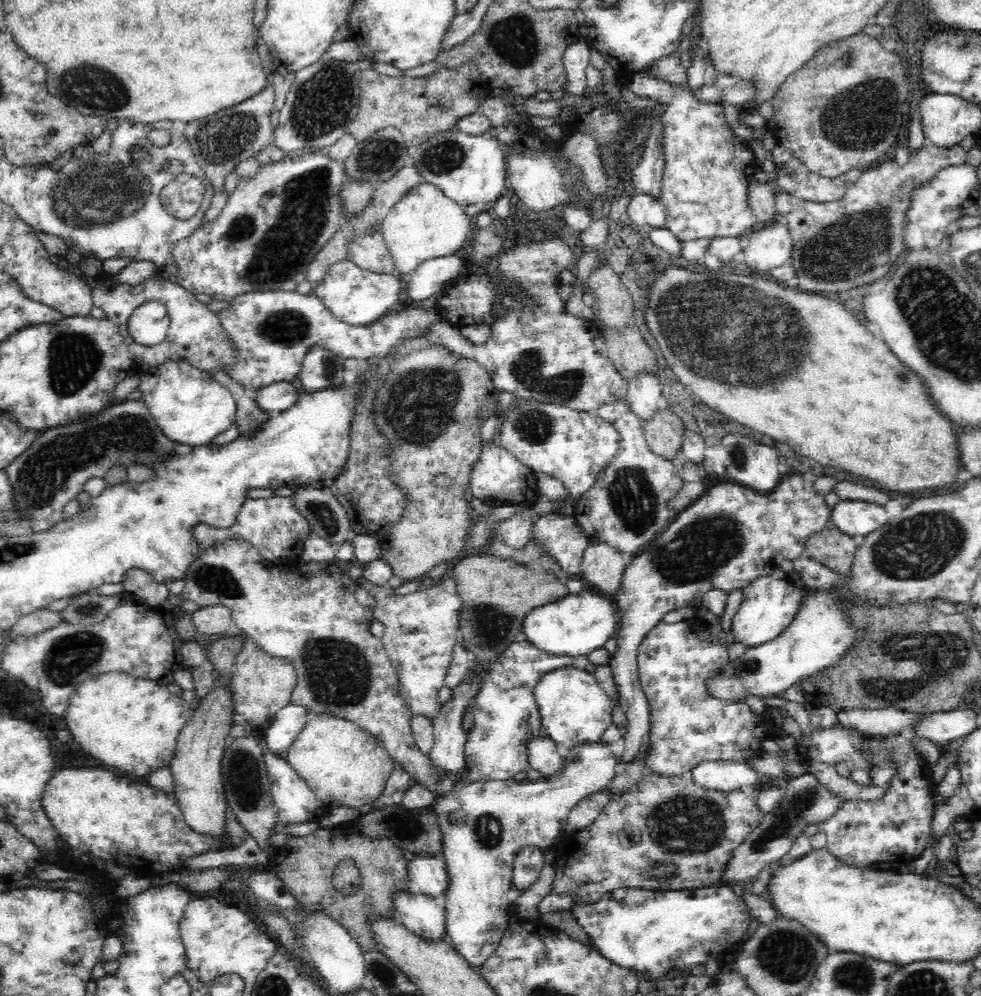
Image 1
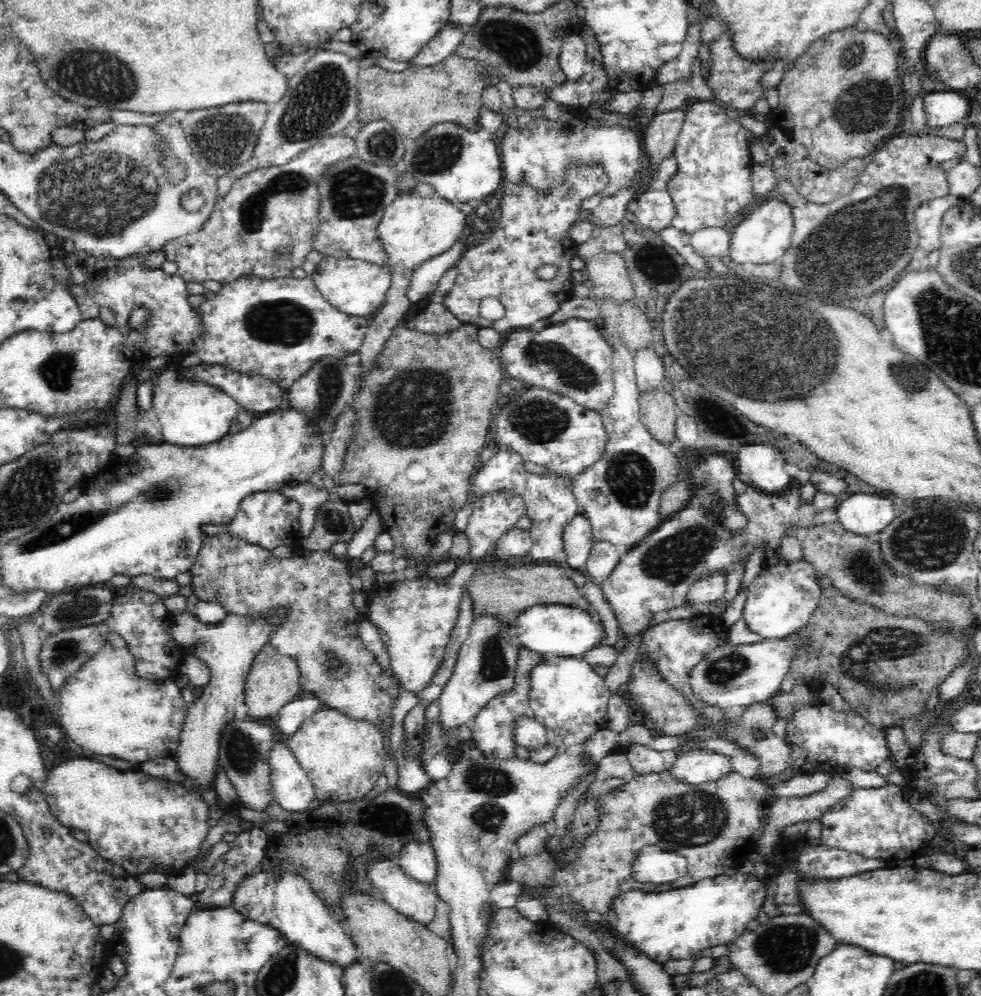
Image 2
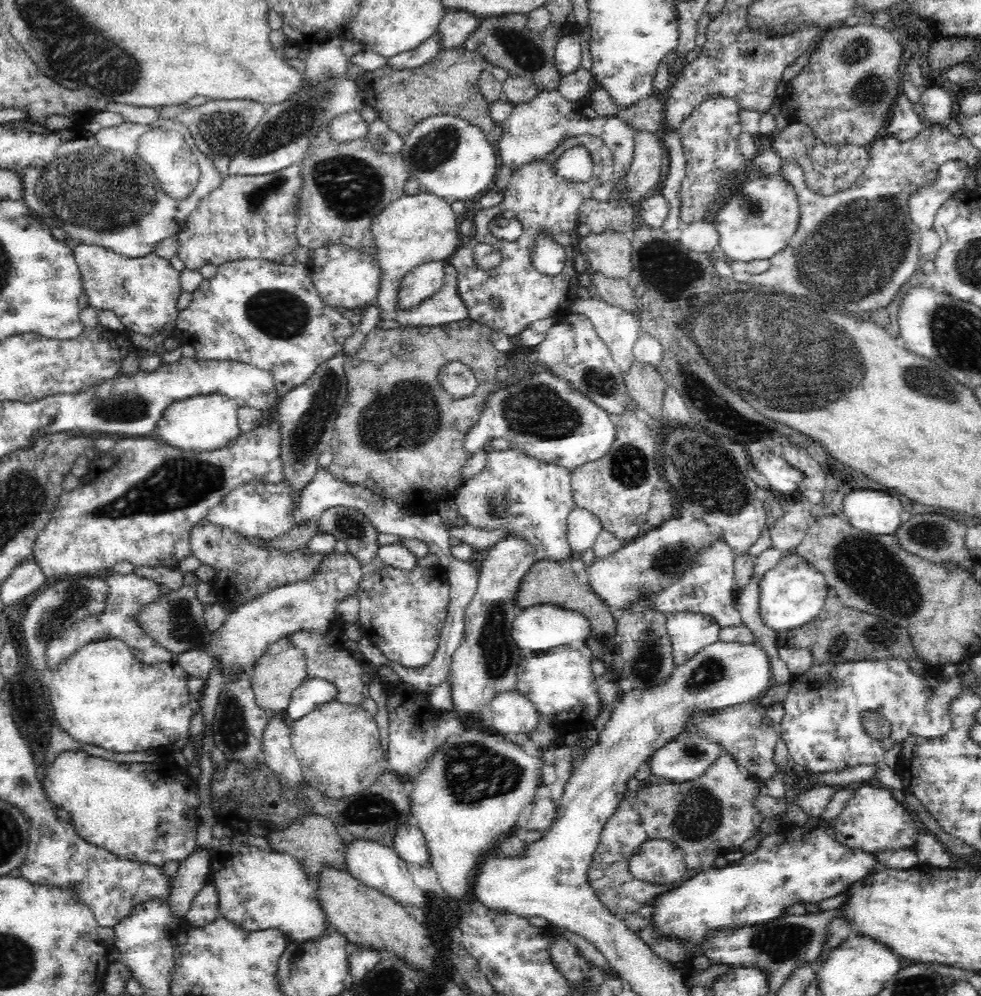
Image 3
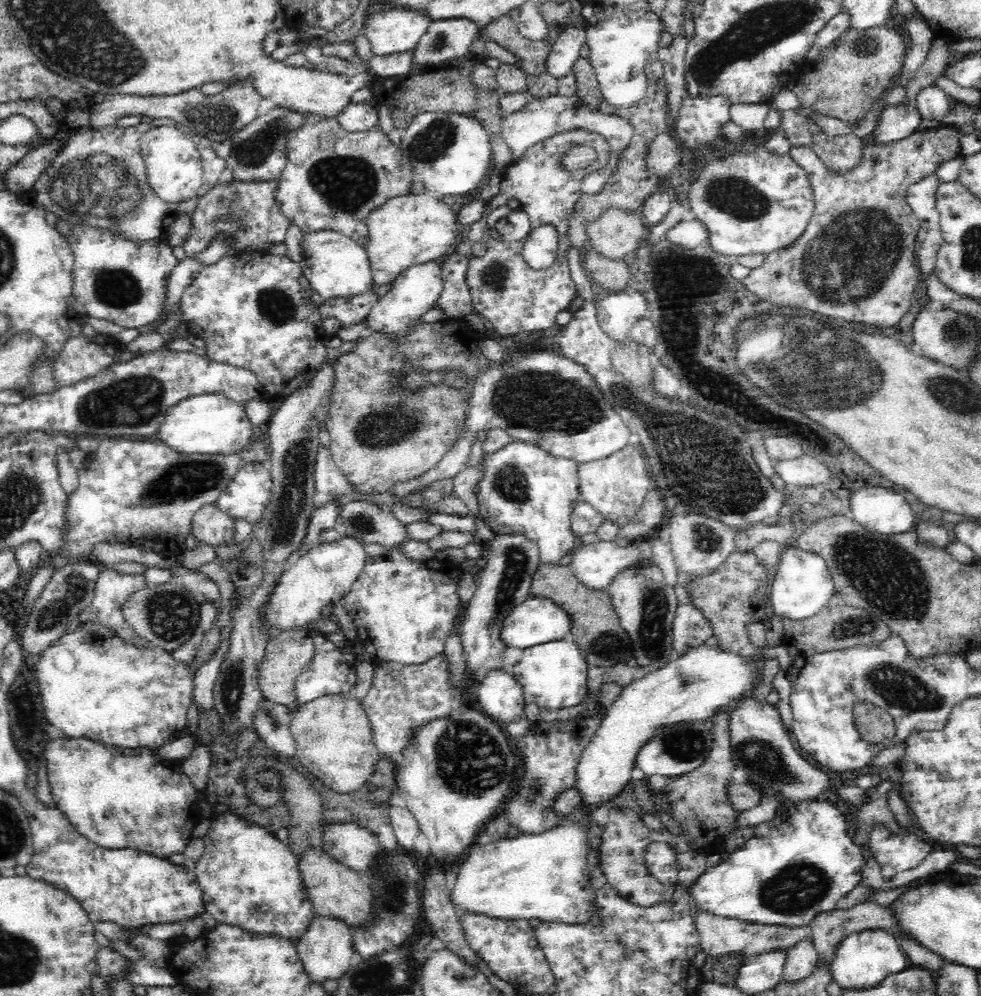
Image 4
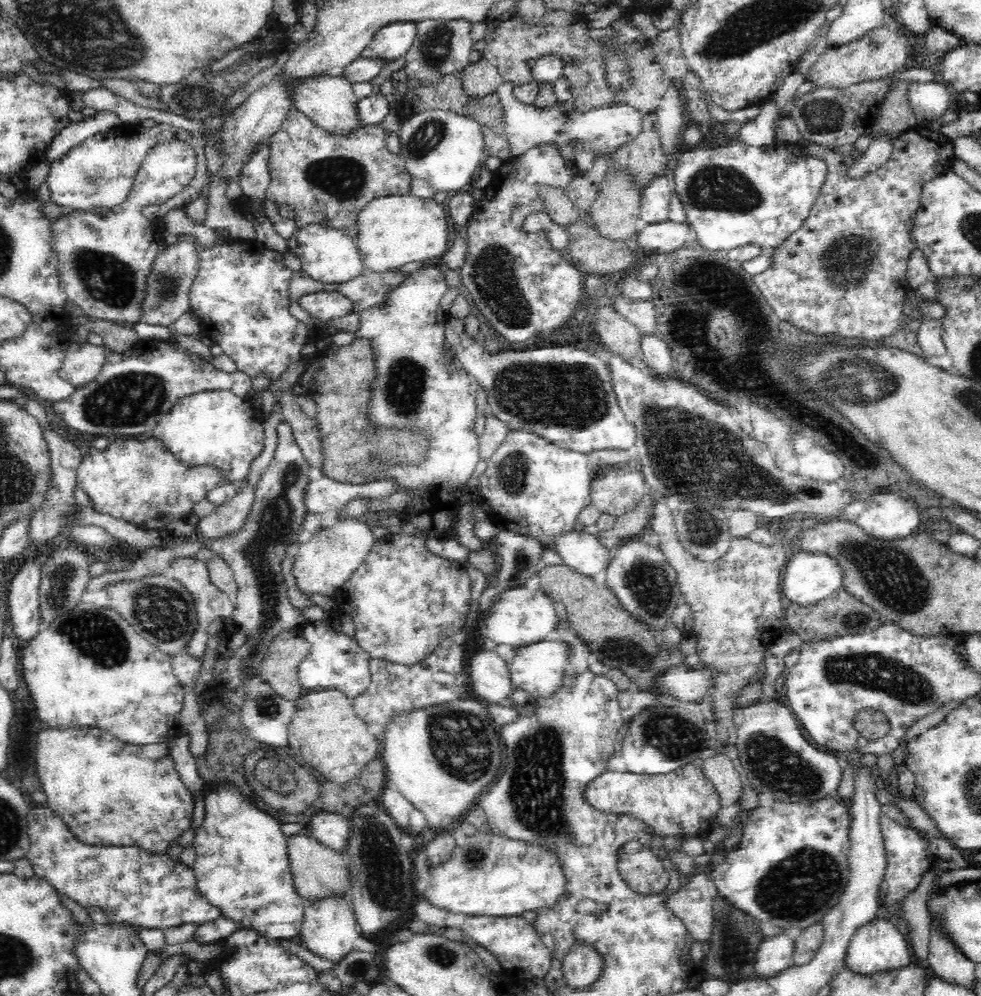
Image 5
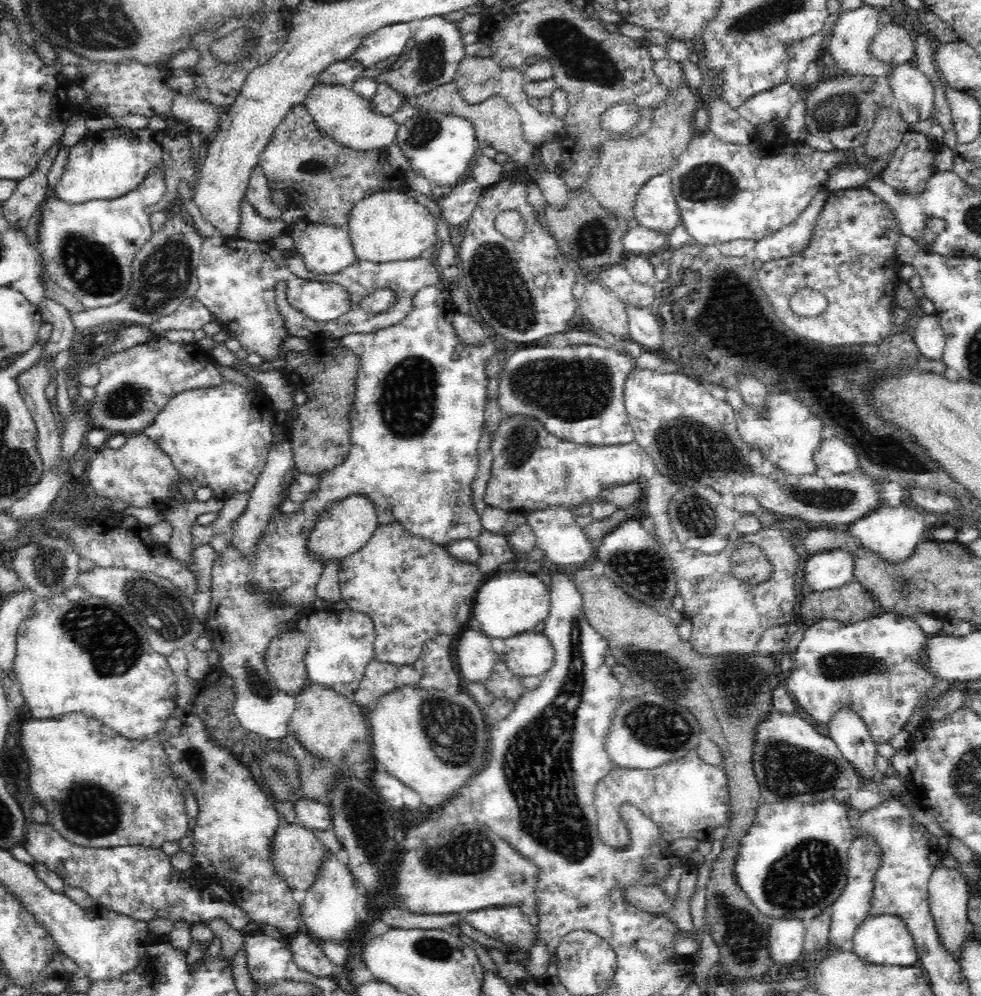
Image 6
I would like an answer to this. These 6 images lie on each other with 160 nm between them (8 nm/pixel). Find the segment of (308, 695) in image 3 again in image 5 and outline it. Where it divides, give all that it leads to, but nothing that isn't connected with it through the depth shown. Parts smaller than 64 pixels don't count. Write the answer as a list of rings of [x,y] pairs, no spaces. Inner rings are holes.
[[[326,614],[323,619],[309,621],[299,629],[307,641],[311,644],[310,652],[302,660],[299,666],[299,681],[302,683],[305,692],[320,689],[334,689],[343,692],[346,696],[355,699],[366,690],[371,681],[371,672],[369,667],[369,654],[362,650],[357,640],[348,637],[341,629],[341,622],[337,614]]]

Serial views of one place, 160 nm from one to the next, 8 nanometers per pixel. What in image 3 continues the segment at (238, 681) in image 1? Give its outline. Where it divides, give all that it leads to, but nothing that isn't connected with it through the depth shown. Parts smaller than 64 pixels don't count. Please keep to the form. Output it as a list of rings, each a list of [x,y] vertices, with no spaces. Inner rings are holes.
[[[288,637],[280,638],[270,645],[254,665],[252,690],[258,705],[268,712],[286,709],[291,701],[292,691],[307,678],[306,653],[302,647],[296,647]]]

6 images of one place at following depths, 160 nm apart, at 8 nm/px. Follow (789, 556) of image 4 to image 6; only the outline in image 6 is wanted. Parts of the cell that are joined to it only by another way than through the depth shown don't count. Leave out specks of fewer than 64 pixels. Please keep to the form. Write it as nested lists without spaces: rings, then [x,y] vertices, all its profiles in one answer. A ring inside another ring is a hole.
[[[840,546],[810,555],[803,573],[814,591],[840,587],[856,579],[855,552]]]

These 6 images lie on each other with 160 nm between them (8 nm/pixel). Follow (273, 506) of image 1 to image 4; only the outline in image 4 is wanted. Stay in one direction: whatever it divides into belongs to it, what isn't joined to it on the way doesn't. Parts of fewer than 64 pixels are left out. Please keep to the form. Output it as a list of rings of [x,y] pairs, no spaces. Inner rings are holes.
[[[257,462],[245,464],[229,480],[214,502],[232,518],[243,518],[251,523],[260,519],[265,504],[269,502],[272,477],[269,467]]]

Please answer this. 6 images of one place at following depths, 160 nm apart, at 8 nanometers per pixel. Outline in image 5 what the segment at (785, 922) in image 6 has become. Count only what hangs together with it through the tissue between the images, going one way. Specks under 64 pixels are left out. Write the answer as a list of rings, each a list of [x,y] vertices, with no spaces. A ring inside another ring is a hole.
[[[784,931],[764,938],[755,956],[752,978],[774,978],[779,972],[790,968],[794,947],[795,941]]]

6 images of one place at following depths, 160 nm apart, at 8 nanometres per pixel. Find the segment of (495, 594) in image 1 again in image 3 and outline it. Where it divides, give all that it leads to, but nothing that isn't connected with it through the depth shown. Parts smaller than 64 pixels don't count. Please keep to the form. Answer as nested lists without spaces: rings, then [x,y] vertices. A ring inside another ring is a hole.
[[[536,561],[520,581],[518,605],[524,609],[536,603],[552,603],[568,610],[575,610],[584,615],[592,629],[590,638],[586,638],[585,646],[590,648],[596,660],[609,664],[615,651],[618,650],[619,639],[615,620],[612,618],[608,605],[596,594],[588,584],[580,583],[578,575],[567,564],[556,561]]]

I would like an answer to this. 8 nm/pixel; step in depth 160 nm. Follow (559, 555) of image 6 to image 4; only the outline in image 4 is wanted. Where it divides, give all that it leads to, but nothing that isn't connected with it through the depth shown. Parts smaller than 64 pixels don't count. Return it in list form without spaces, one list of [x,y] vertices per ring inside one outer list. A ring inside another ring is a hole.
[[[599,541],[595,544],[583,544],[572,550],[572,561],[569,564],[576,578],[584,586],[594,587],[596,590],[609,590],[609,583],[620,570],[629,565],[638,565],[646,561],[654,562],[650,548],[641,551],[634,545],[629,548],[615,544],[615,542]]]

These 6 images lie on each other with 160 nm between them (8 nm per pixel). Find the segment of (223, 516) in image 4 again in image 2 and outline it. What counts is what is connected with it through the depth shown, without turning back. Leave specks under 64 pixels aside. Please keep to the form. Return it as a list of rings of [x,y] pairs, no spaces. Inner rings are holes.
[[[228,533],[202,535],[201,550],[191,566],[191,586],[194,596],[200,601],[219,602],[229,614],[236,616],[264,616],[274,608],[287,608],[284,617],[271,628],[268,645],[280,654],[291,655],[299,665],[300,691],[313,692],[326,707],[332,707],[356,719],[382,724],[391,728],[392,706],[398,698],[399,682],[386,673],[378,664],[377,654],[370,652],[358,634],[362,612],[354,607],[354,592],[349,584],[349,569],[346,559],[336,558],[329,552],[312,552],[312,562],[306,556],[280,559],[263,547],[249,544]]]

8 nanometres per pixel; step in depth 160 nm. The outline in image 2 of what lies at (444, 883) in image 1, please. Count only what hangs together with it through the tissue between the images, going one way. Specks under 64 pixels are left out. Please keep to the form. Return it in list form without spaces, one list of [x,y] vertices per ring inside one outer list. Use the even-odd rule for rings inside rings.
[[[410,840],[395,857],[406,876],[418,883],[426,883],[433,889],[437,878],[437,862],[430,843]]]

